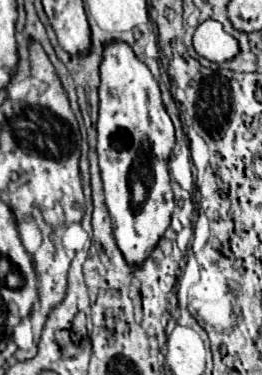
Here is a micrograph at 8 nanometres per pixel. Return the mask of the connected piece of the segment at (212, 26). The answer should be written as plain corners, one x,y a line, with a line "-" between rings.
205,20
193,34
193,48
211,62
225,62
239,54
239,42
227,34
217,20

